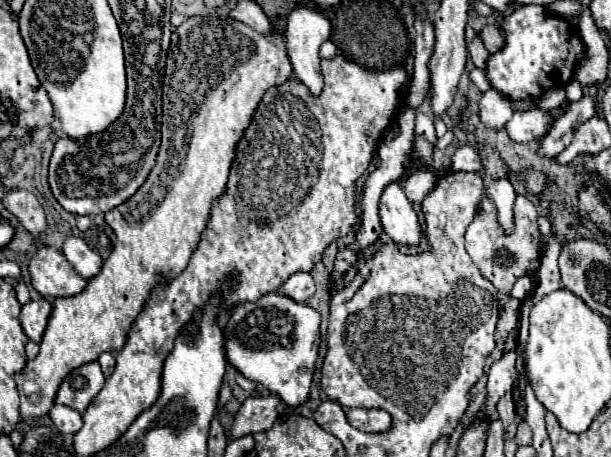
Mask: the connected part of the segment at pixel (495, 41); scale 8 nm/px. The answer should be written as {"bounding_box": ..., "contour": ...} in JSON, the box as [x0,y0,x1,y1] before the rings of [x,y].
{"bounding_box":[481,23,503,53],"contour":[[[491,23],[491,25],[487,25],[487,27],[483,27],[483,31],[481,31],[481,37],[483,37],[483,45],[487,47],[487,51],[489,53],[495,53],[495,51],[499,51],[501,47],[503,47],[503,31],[499,29],[499,25],[495,25],[495,23]]]}

